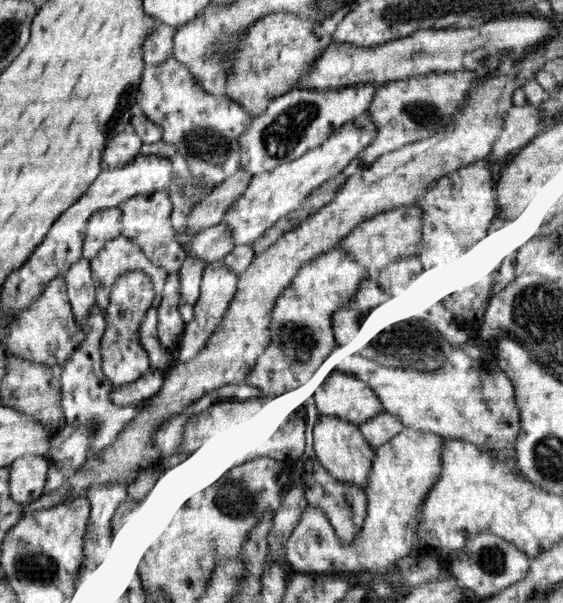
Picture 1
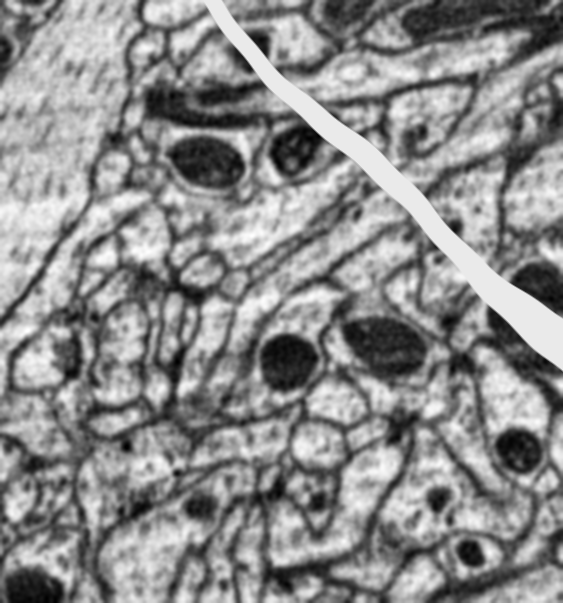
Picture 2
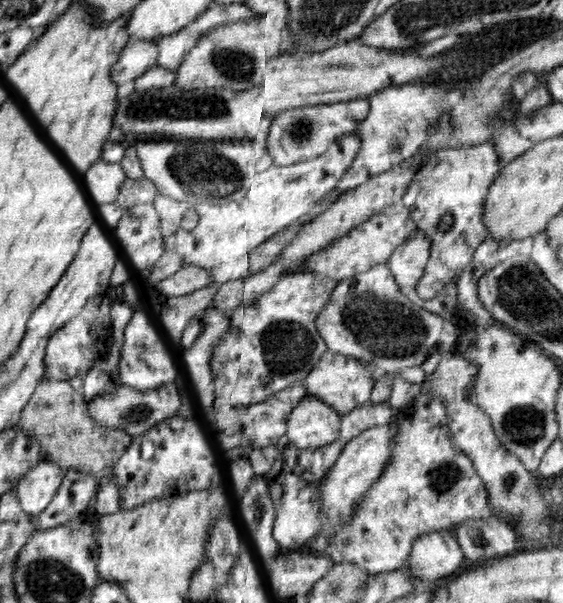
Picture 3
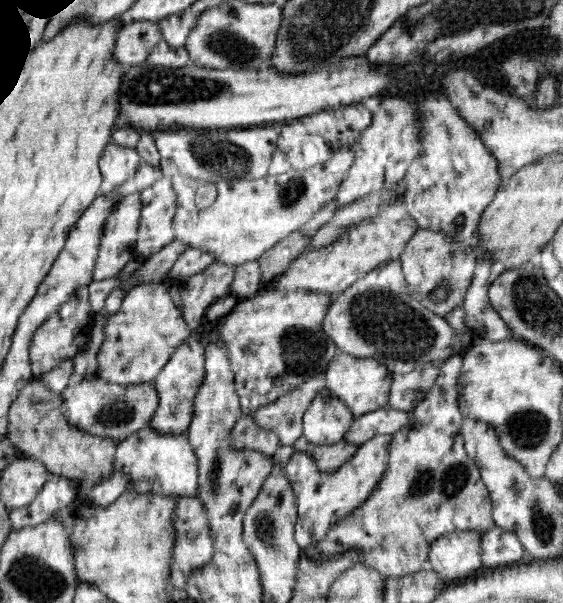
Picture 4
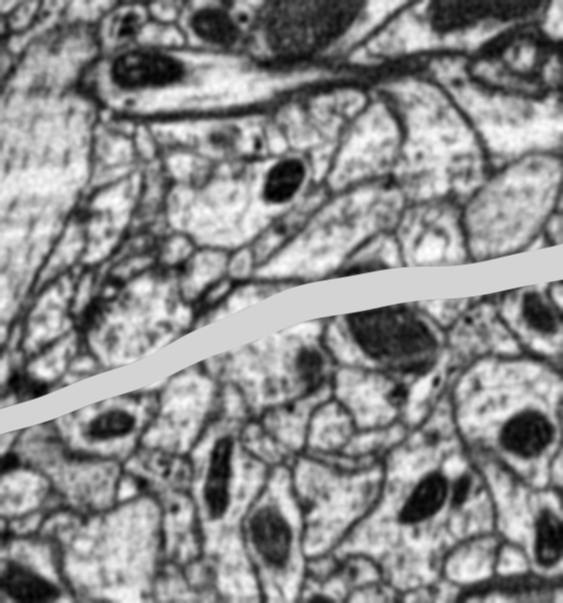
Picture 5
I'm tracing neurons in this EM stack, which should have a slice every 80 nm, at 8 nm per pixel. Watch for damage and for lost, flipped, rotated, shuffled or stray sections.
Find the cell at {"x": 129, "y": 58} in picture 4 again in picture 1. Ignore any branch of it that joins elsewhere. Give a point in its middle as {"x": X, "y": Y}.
{"x": 159, "y": 47}

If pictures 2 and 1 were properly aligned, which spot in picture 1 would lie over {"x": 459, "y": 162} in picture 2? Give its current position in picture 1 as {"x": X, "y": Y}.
{"x": 444, "y": 156}

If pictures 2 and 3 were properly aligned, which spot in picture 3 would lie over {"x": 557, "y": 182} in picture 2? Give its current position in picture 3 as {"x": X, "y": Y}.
{"x": 549, "y": 177}

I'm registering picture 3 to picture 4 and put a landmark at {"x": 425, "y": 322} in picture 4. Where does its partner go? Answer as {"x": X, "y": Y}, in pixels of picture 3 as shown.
{"x": 415, "y": 317}

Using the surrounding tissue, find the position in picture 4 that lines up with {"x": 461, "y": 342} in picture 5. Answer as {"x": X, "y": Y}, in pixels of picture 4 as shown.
{"x": 458, "y": 331}

